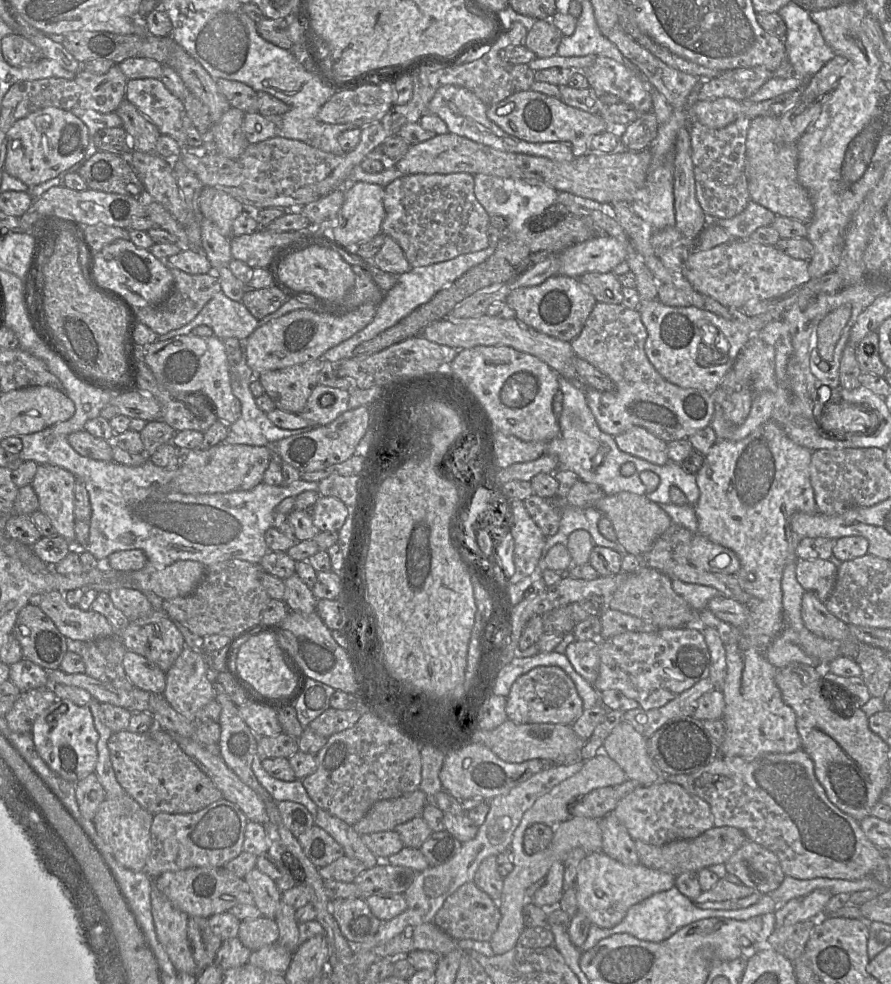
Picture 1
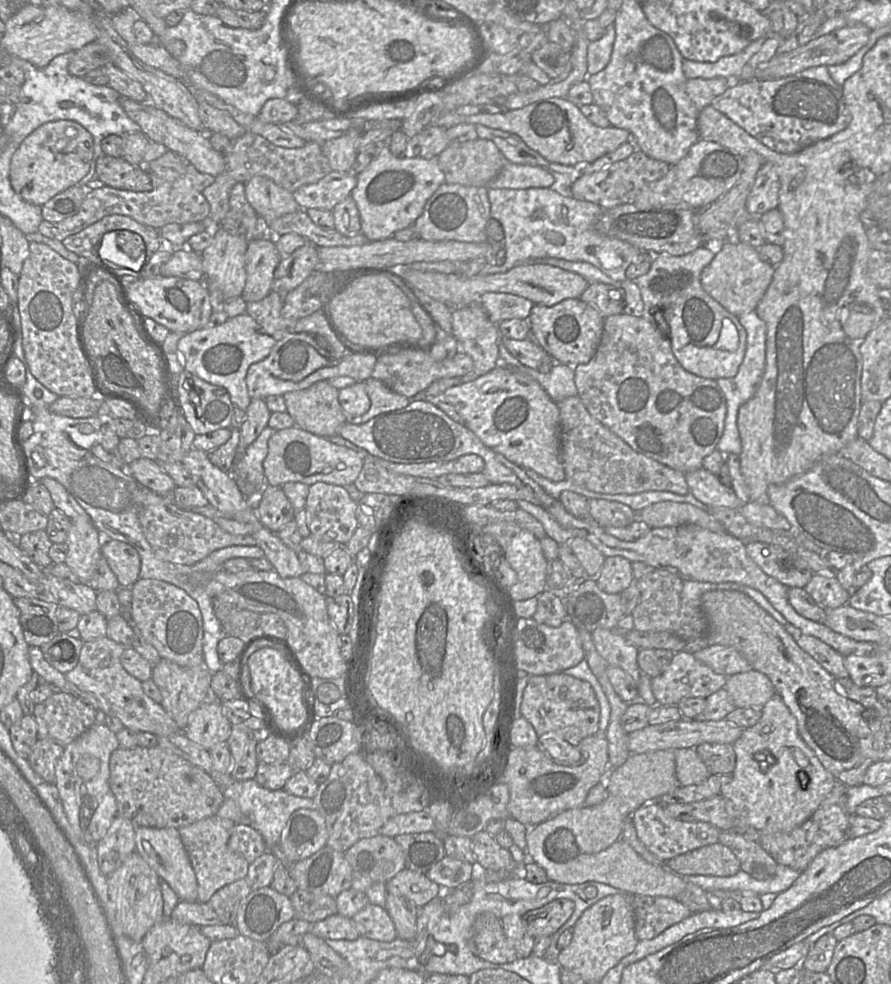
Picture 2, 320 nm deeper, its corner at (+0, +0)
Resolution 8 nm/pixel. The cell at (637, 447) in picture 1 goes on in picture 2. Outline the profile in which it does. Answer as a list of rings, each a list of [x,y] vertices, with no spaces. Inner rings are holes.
[[[700,468],[685,473],[691,494],[708,507],[739,510],[743,505],[732,488],[724,486],[716,475]]]

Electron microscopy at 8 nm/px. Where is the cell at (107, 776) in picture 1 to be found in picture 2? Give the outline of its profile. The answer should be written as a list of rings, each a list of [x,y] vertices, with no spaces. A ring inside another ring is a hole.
[[[135,826],[136,851],[170,885],[178,898],[194,902],[198,898],[197,879],[178,829]]]

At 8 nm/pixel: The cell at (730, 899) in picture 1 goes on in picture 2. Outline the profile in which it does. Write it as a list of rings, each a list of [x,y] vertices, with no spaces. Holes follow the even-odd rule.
[[[634,895],[632,906],[639,941],[653,939],[693,914],[682,902],[669,897]]]

